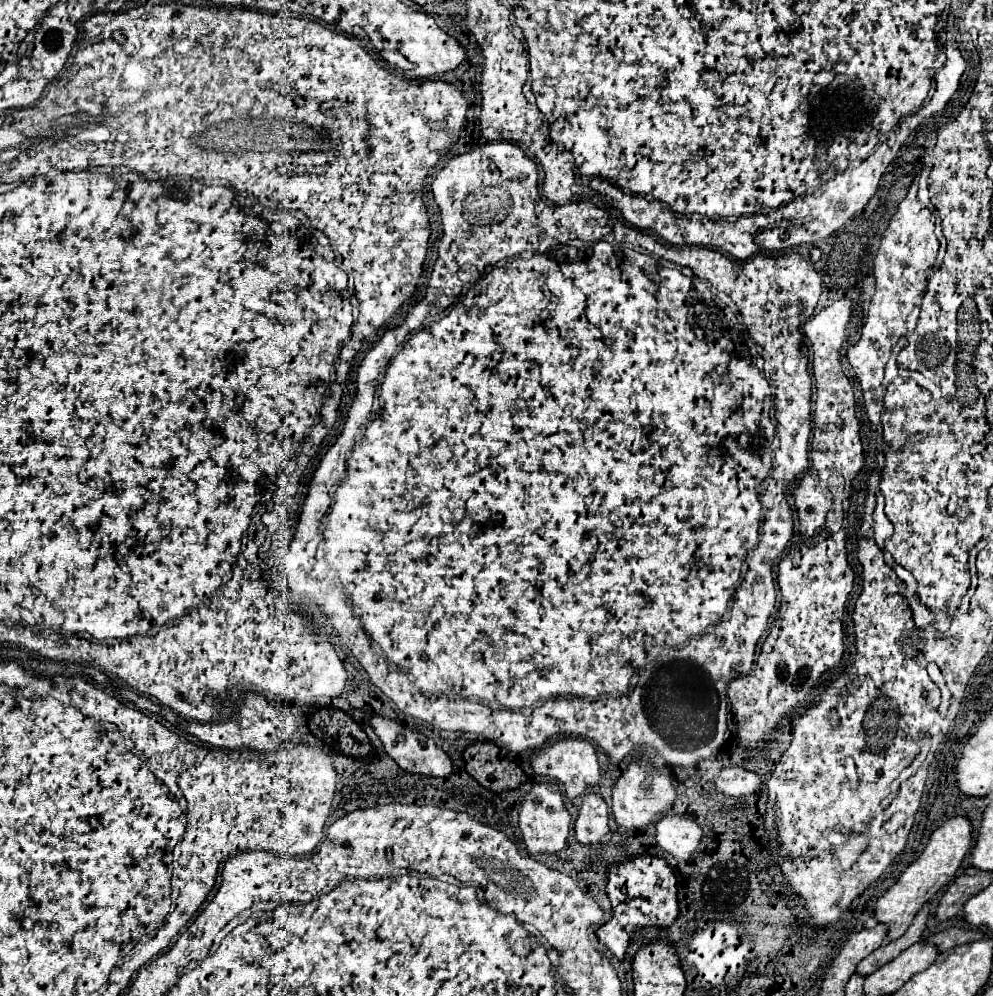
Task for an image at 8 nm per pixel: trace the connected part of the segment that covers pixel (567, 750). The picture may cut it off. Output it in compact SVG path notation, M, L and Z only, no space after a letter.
M584 739L556 741L550 747L538 751L536 755L532 755L530 761L532 761L532 767L538 775L546 775L550 779L560 781L564 785L566 797L570 801L586 795L590 789L594 789L600 783L600 767L598 767L598 759L596 759L596 749Z

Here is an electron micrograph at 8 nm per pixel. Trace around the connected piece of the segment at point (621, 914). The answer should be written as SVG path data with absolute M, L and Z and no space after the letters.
M640 855L632 861L624 861L612 867L608 883L612 883L612 919L604 923L596 931L596 935L600 943L606 945L606 949L610 949L618 961L624 961L626 951L632 943L632 935L636 935L636 931L646 927L668 929L676 921L680 913L676 875L664 859Z

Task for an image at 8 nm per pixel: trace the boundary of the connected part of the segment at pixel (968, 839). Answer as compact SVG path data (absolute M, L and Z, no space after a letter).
M950 817L944 821L942 827L938 827L930 835L930 841L922 851L922 855L900 875L900 879L876 903L876 917L884 925L888 925L890 931L888 941L894 941L900 935L904 935L914 915L920 911L920 907L954 879L970 847L972 847L972 823L968 817Z

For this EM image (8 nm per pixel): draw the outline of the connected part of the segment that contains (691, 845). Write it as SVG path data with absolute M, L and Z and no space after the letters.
M668 815L656 823L658 845L680 861L690 861L702 841L702 829L688 817Z

